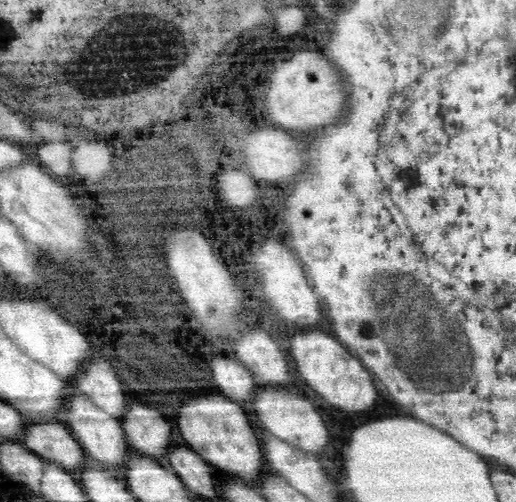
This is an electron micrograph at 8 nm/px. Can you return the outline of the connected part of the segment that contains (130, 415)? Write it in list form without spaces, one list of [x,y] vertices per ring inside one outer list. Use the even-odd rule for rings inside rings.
[[[140,401],[127,403],[121,426],[129,447],[154,461],[167,459],[169,447],[174,446],[177,440],[166,419],[162,419],[162,415],[152,407],[144,407]]]

